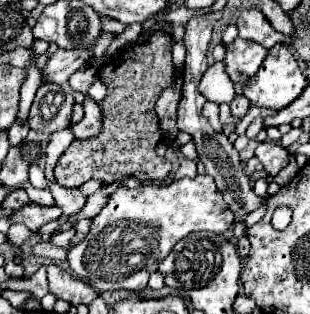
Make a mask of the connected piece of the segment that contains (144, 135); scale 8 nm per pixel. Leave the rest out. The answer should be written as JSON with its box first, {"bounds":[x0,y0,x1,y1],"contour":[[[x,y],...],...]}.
{"bounds":[55,30,175,188],"contour":[[[159,30],[151,36],[151,40],[129,44],[117,56],[119,58],[115,62],[107,62],[99,68],[99,78],[107,86],[107,96],[99,102],[103,128],[93,138],[73,140],[67,152],[59,158],[55,166],[55,180],[59,186],[79,188],[93,178],[103,184],[111,184],[115,180],[125,180],[127,176],[135,176],[141,182],[161,182],[171,170],[171,164],[155,154],[155,146],[161,142],[155,102],[159,94],[173,84],[175,74],[171,60],[171,36]]]}

